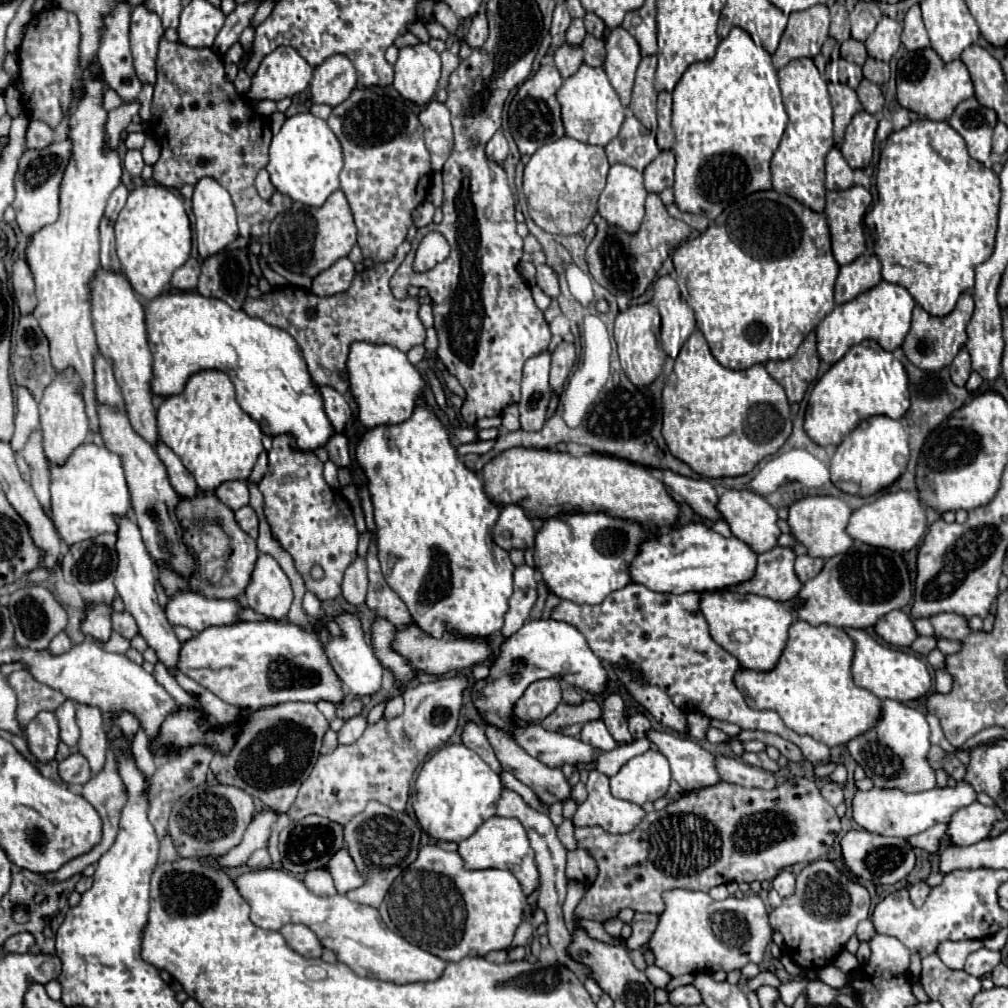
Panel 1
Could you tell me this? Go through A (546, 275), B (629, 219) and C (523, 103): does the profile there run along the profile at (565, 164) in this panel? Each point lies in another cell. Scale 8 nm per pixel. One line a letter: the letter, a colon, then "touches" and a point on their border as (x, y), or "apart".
A: apart
B: touches (602, 189)
C: touches (542, 146)

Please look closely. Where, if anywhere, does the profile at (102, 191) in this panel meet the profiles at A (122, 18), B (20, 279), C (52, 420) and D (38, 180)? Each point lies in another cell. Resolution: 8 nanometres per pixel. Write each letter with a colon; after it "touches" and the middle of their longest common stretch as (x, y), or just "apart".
A: touches (101, 75)
B: touches (34, 283)
C: touches (80, 395)
D: touches (60, 188)

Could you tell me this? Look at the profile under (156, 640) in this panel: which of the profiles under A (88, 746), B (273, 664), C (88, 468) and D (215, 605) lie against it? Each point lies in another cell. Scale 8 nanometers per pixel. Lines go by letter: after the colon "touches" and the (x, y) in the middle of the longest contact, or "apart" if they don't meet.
A: apart
B: touches (178, 657)
C: touches (118, 521)
D: touches (167, 618)

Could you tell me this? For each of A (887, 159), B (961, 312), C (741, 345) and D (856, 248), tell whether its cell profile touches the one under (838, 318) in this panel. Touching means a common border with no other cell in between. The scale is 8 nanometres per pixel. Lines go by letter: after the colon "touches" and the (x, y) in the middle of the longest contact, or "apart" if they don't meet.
A: touches (901, 286)
B: touches (909, 328)
C: touches (823, 318)
D: apart

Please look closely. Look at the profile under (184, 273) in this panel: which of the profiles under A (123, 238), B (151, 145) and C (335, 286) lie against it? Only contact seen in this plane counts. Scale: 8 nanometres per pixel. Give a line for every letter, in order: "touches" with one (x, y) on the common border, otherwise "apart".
A: touches (178, 268)
B: apart
C: apart

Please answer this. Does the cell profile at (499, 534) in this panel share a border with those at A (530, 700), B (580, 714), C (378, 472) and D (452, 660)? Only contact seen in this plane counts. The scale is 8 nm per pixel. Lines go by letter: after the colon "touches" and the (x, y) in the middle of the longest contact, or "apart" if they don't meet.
A: apart
B: apart
C: touches (492, 534)
D: apart

